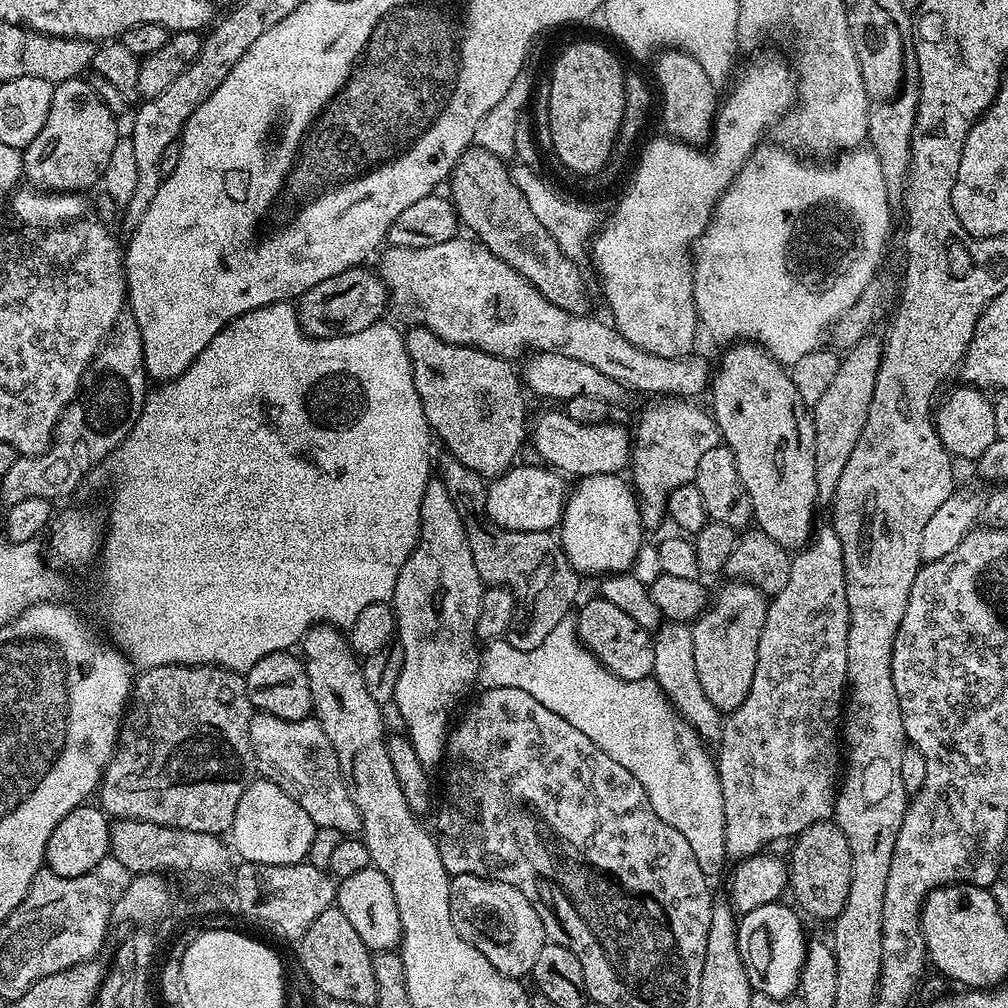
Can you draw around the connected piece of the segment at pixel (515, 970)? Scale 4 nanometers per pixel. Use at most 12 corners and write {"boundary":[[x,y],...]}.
{"boundary":[[487,876],[451,877],[450,918],[503,976],[546,943],[534,906]]}

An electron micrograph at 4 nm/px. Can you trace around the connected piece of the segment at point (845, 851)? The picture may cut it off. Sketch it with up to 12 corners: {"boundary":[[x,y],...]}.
{"boundary":[[831,819],[795,837],[788,888],[816,920],[850,894],[850,842]]}

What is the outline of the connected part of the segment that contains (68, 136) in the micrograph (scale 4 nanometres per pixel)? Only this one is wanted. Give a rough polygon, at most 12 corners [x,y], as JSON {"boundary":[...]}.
{"boundary":[[87,79],[56,85],[22,150],[31,187],[101,183],[116,116]]}

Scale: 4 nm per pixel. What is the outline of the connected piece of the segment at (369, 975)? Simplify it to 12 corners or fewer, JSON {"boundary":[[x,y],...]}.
{"boundary":[[338,907],[298,941],[328,1000],[375,1005],[373,953]]}

